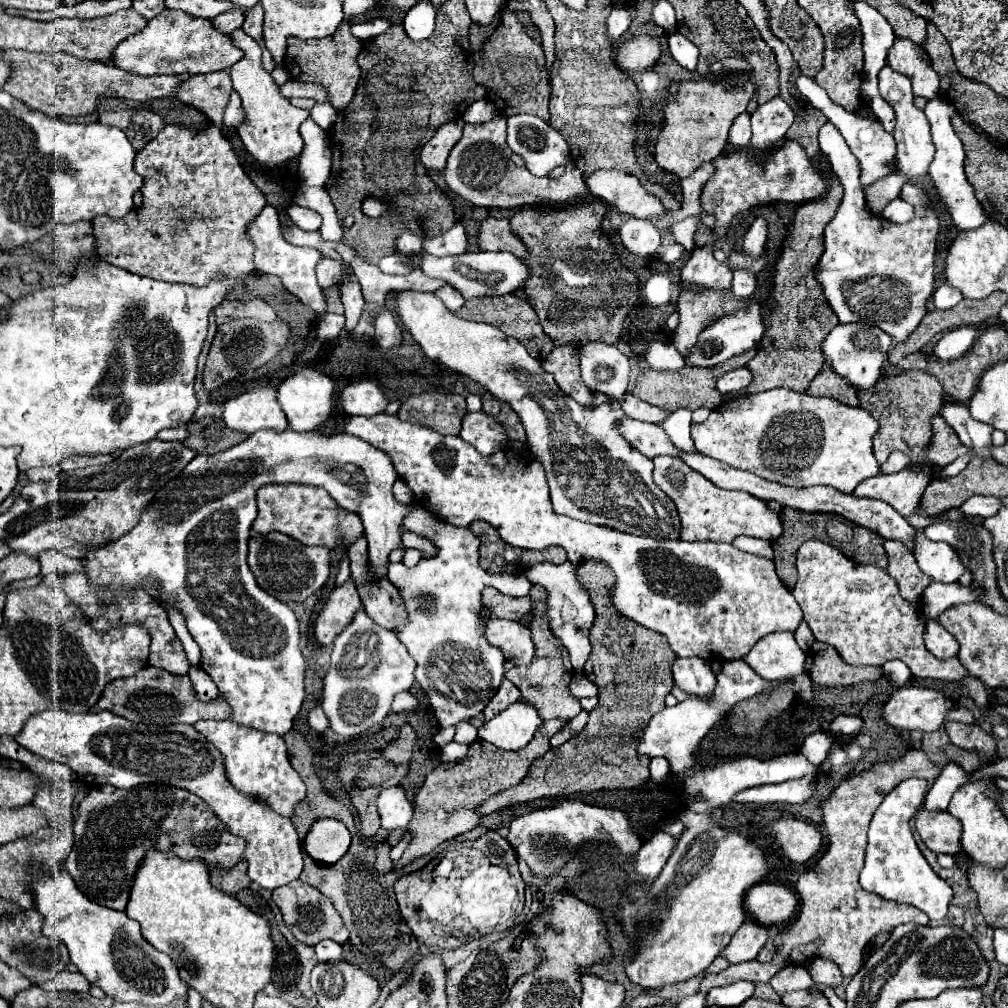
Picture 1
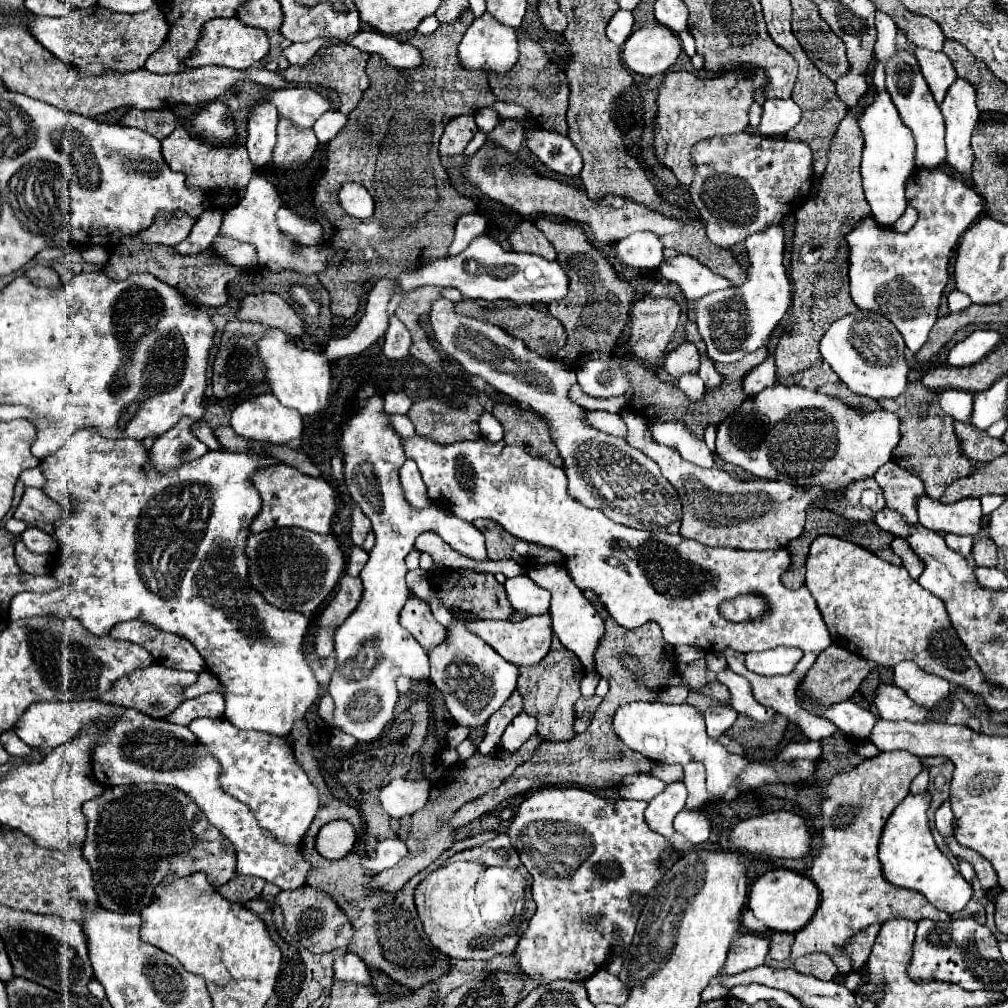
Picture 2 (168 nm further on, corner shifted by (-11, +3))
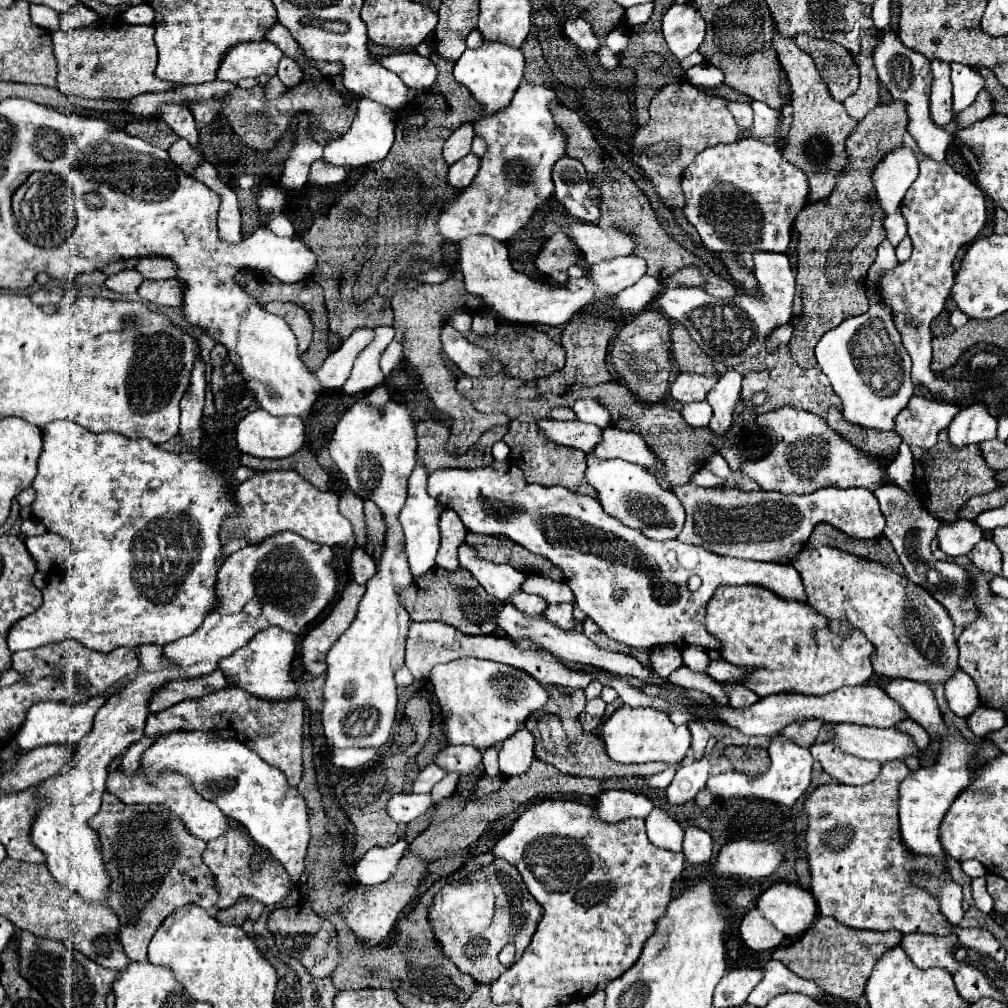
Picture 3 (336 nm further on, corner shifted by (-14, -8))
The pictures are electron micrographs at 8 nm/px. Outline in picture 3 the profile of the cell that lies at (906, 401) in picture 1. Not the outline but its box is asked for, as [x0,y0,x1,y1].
[910,431,996,523]

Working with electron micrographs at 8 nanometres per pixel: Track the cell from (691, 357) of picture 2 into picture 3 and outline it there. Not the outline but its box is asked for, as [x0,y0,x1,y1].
[670,373,718,403]

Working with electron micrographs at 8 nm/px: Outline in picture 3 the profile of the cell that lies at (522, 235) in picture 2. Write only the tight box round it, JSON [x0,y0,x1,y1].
[534,233,580,283]

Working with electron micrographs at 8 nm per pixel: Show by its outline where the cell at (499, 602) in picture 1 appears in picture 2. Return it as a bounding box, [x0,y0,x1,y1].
[429,570,513,620]

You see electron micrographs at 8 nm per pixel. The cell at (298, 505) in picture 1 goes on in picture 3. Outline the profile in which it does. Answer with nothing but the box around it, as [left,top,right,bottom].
[220,471,354,555]

